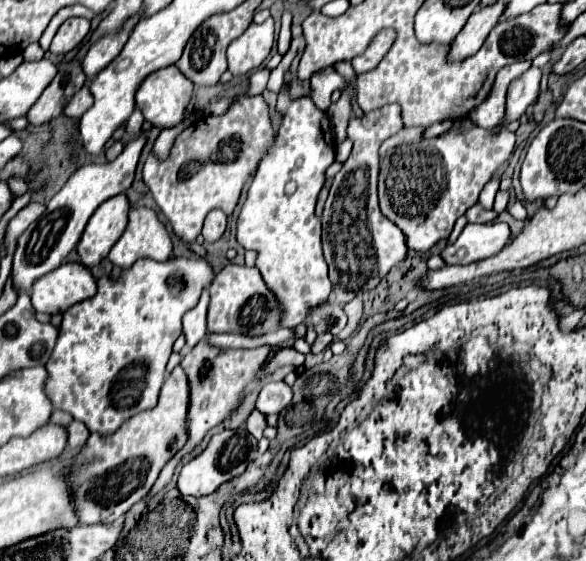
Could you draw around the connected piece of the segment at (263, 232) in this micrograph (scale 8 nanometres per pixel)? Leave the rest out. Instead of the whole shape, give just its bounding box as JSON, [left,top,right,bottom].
[237,73,335,329]

